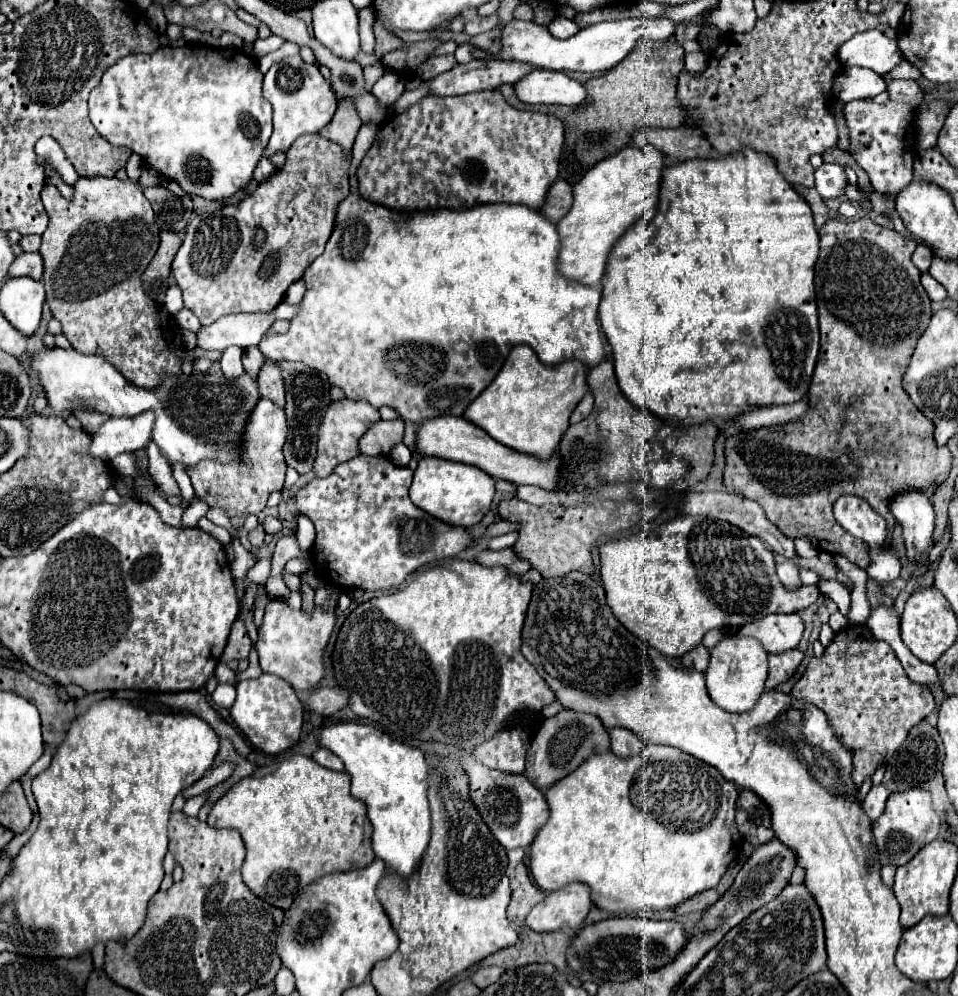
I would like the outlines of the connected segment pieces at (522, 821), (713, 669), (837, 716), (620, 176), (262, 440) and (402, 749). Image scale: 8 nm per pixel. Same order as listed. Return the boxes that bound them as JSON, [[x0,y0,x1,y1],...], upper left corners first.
[[461,760,549,850],[705,634,767,712],[791,626,935,786],[557,146,663,286],[187,400,287,518],[319,720,431,878]]

